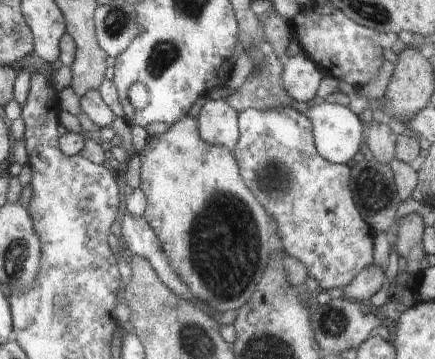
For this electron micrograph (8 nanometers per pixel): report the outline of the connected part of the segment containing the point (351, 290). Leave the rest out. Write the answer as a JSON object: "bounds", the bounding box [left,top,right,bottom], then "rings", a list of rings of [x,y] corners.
{"bounds":[343,263,386,303],"rings":[[[374,263],[372,266],[364,267],[354,276],[351,284],[344,288],[343,297],[368,303],[369,298],[382,288],[386,280],[385,268]]]}

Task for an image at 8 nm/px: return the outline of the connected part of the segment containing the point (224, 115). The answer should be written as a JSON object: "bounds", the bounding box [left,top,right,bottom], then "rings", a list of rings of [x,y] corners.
{"bounds":[198,98,239,152],"rings":[[[226,98],[206,101],[198,110],[200,138],[212,146],[224,146],[234,152],[239,139],[238,113]]]}

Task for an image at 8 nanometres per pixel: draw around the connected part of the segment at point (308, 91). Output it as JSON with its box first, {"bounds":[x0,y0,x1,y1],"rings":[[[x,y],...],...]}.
{"bounds":[282,54,322,103],"rings":[[[305,54],[286,58],[282,80],[286,94],[294,102],[307,103],[314,100],[322,79],[322,74],[315,63]]]}

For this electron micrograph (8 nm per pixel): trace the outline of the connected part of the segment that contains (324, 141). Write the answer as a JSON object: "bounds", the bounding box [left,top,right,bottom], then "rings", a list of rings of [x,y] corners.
{"bounds":[303,102,362,165],"rings":[[[322,102],[303,112],[312,122],[314,144],[327,161],[347,165],[361,149],[362,122],[350,107]]]}

